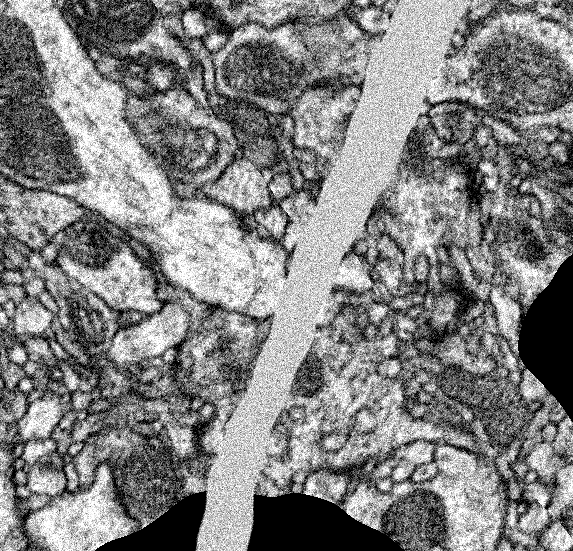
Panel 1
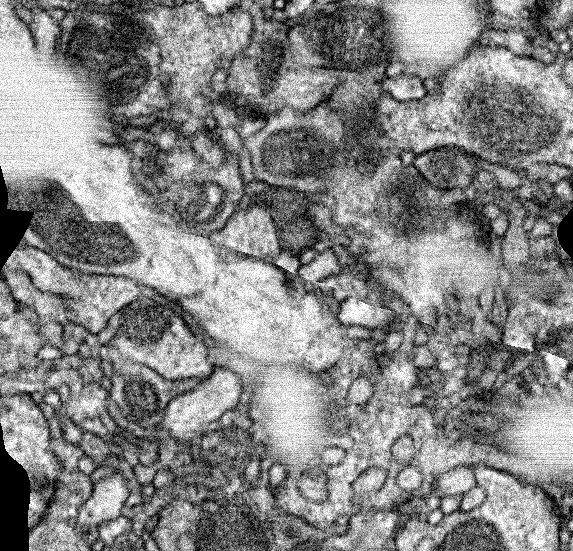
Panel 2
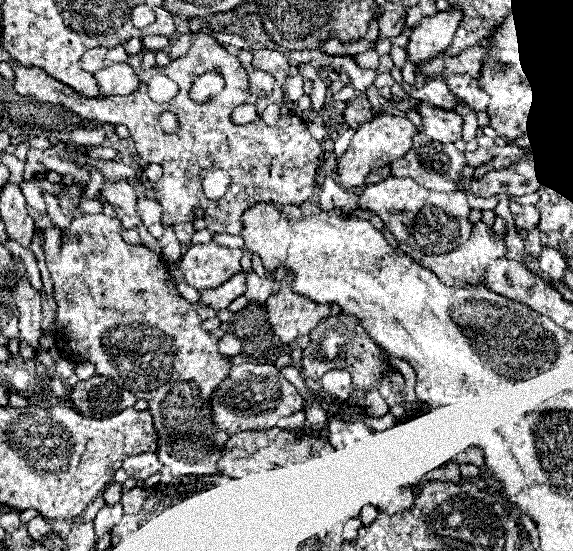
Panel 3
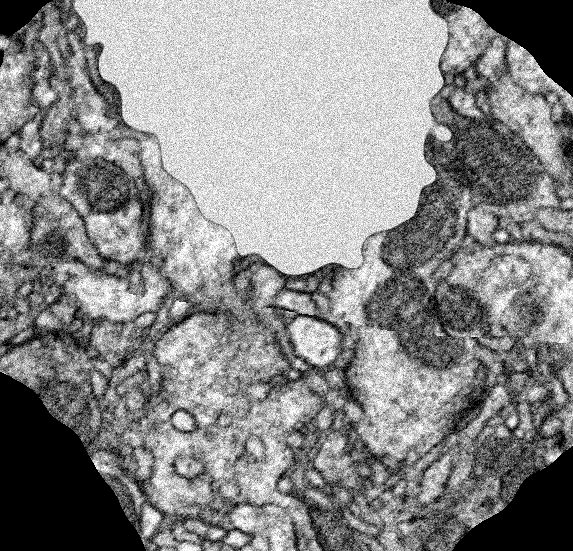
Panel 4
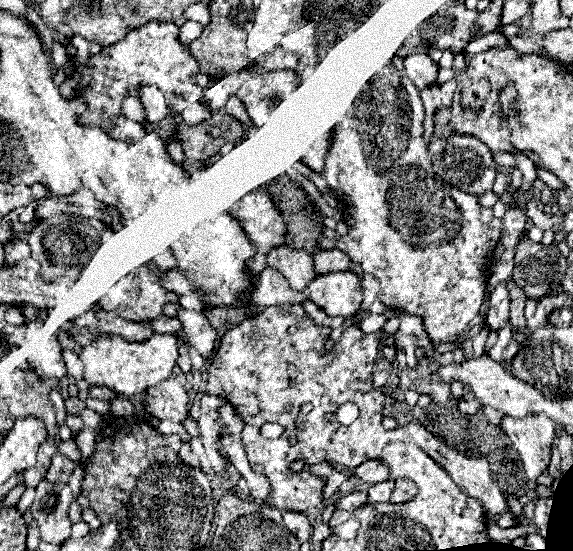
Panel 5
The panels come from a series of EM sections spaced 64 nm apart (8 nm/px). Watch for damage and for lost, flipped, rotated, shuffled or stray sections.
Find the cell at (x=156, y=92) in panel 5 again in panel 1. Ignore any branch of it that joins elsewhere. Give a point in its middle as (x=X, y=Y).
(x=161, y=77)

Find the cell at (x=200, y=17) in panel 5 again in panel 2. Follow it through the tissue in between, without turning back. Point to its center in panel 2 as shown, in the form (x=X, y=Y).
(x=219, y=83)

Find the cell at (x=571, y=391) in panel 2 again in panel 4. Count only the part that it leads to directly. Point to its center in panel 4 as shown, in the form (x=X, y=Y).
(x=433, y=484)

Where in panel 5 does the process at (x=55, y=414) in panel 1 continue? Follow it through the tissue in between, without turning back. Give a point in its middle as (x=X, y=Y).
(x=19, y=450)

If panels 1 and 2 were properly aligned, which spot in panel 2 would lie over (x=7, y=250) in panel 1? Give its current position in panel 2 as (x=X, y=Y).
(x=66, y=336)

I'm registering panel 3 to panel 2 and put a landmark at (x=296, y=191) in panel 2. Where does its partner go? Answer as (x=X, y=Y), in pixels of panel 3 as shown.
(x=249, y=363)

